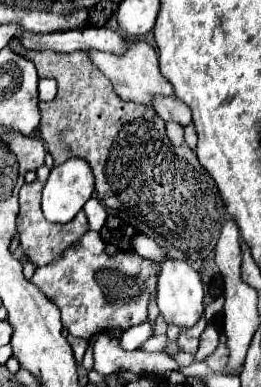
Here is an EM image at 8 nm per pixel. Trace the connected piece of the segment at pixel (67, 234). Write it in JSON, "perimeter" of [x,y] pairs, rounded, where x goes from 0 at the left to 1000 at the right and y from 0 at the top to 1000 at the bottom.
{"perimeter":[[[130,465],[123,475],[92,475],[84,496],[77,496],[77,553],[69,553],[69,615],[77,615],[84,646],[130,677],[130,687],[192,682],[207,667],[222,667],[268,630],[284,630],[337,594],[337,568],[330,568],[330,553],[314,543],[261,579],[184,574],[153,543],[153,501],[161,501],[153,465]]]}

